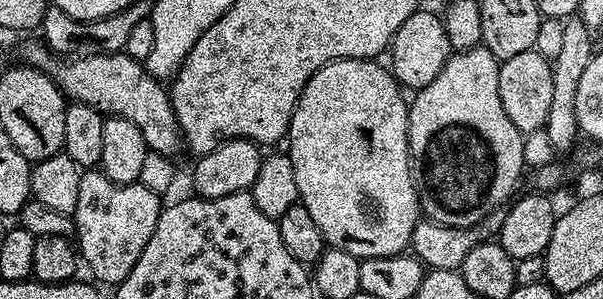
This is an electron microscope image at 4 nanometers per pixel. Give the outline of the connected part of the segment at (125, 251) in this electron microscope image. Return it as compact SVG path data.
M98 168L83 172L72 217L76 249L85 269L87 266L99 278L99 283L124 281L128 272L132 272L136 260L140 260L144 244L152 240L152 232L156 232L163 207L163 199L139 181L125 184L113 182Z

